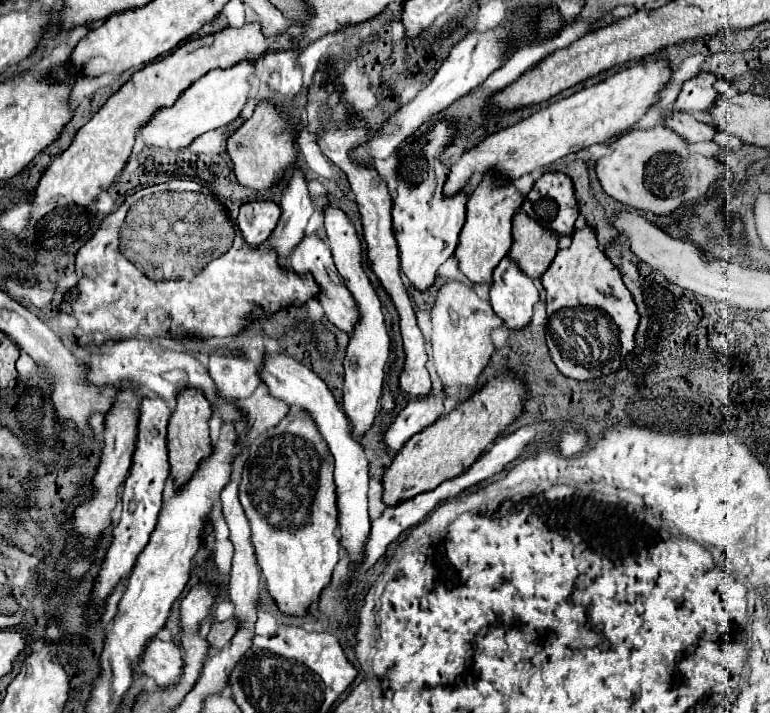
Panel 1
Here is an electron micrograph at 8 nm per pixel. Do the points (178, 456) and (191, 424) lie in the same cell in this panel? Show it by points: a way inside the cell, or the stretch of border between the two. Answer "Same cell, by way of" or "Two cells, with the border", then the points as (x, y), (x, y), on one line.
Same cell, by way of (187, 441)

